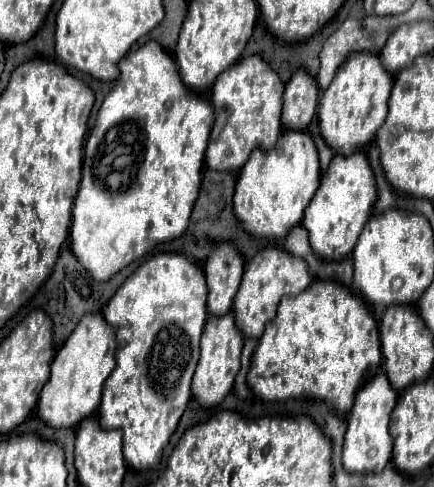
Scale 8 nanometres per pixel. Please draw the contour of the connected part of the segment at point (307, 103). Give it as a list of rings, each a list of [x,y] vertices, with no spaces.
[[[299,69],[293,73],[291,81],[285,85],[283,93],[283,111],[281,111],[281,123],[285,129],[303,131],[317,109],[319,89],[315,87],[315,79]]]

